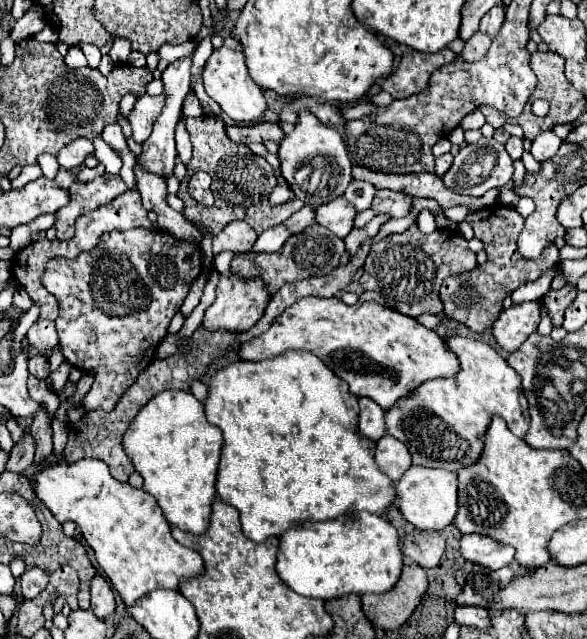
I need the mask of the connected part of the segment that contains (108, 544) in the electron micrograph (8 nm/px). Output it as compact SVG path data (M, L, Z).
M81 459L73 465L59 461L57 465L47 467L35 477L35 493L59 523L71 519L81 527L83 537L95 551L99 567L105 571L113 589L121 595L127 607L131 607L133 603L137 603L137 599L149 595L155 589L179 591L181 581L199 577L203 573L203 557L195 549L183 547L173 539L171 525L163 519L163 513L153 495L145 493L143 489L135 489L129 483L113 479L109 467L105 467L105 463L101 463L99 459Z

